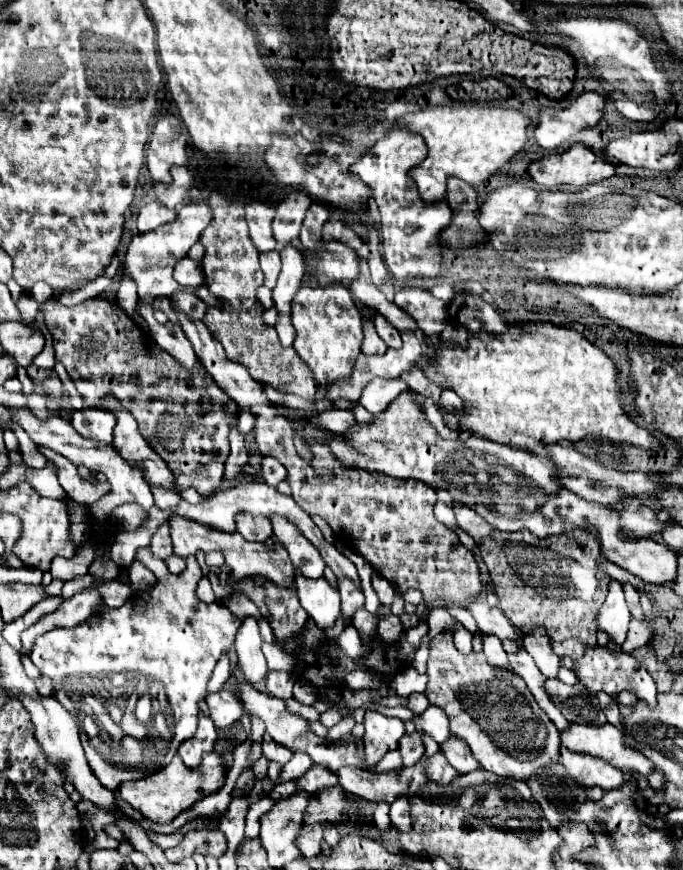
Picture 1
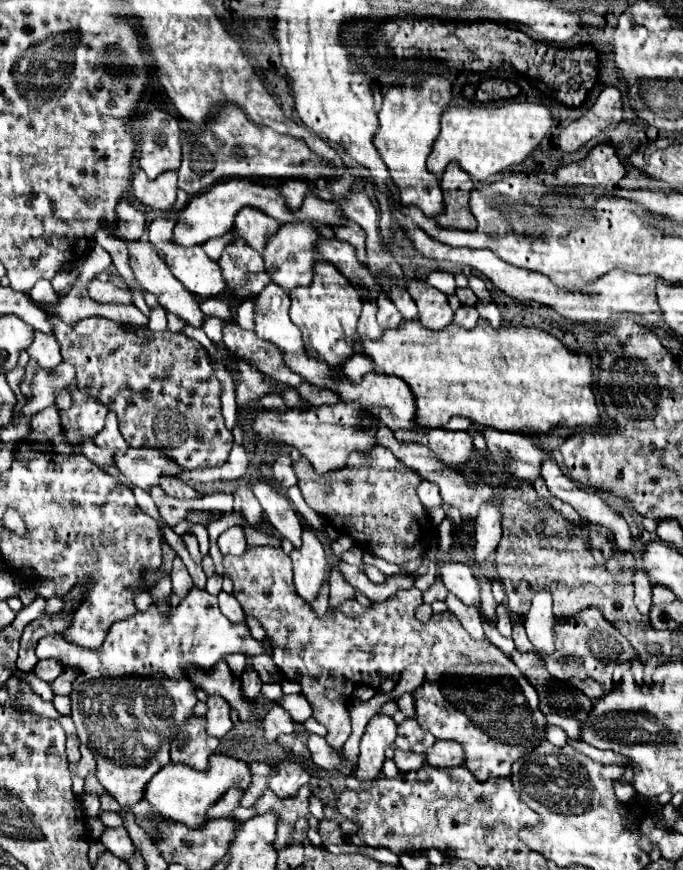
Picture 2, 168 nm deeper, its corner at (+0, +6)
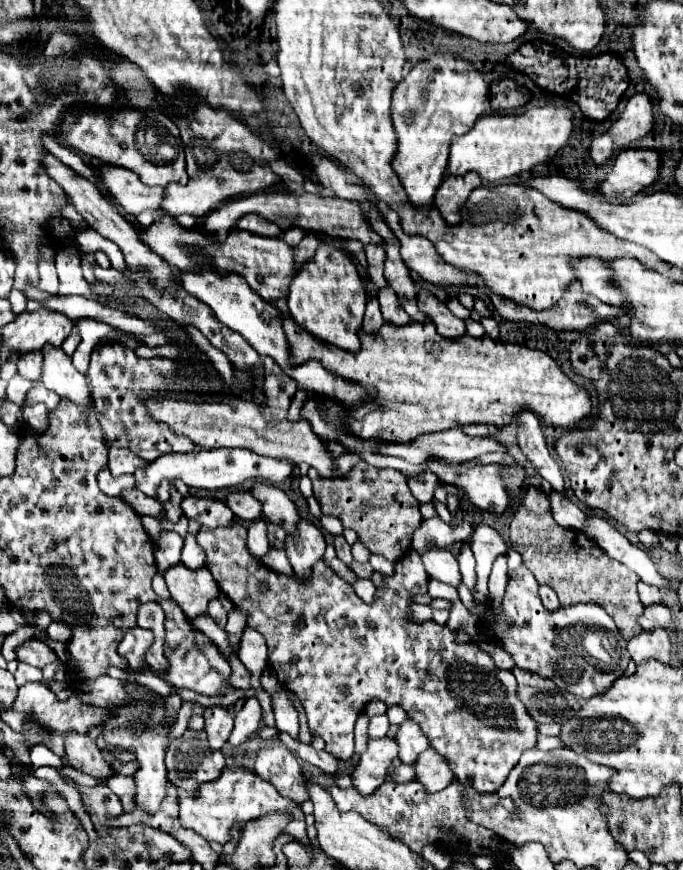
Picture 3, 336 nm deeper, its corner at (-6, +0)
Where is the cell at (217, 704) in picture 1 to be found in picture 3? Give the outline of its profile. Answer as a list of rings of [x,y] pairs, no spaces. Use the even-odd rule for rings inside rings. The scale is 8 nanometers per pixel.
[[[211,706],[211,708],[205,708],[203,718],[205,718],[205,728],[203,728],[203,730],[205,730],[205,734],[207,734],[209,748],[211,748],[211,750],[221,750],[223,744],[227,742],[229,734],[231,734],[233,716],[229,714],[227,708]]]

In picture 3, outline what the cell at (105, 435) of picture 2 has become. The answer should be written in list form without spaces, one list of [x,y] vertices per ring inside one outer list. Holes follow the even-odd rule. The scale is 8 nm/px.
[[[123,448],[109,450],[109,470],[113,476],[133,474],[137,468],[143,468],[143,466],[147,466],[147,462],[143,462],[139,456],[131,454],[129,450],[123,450]]]

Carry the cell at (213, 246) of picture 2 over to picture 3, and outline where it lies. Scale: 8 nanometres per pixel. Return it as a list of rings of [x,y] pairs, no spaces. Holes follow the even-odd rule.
[[[259,214],[243,216],[243,218],[239,218],[239,222],[235,226],[239,230],[247,230],[247,232],[253,232],[253,234],[259,234],[259,236],[279,236],[281,234],[281,230],[273,222],[267,222]]]

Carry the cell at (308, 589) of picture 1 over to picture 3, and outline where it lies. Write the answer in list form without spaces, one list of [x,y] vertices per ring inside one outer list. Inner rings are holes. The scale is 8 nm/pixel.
[[[301,520],[291,536],[285,538],[285,552],[297,578],[309,578],[313,562],[323,558],[325,538],[319,526]]]

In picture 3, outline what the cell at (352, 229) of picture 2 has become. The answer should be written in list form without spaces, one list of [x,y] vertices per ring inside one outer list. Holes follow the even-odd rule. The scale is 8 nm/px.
[[[366,245],[365,254],[367,254],[367,273],[370,281],[376,289],[386,286],[386,280],[383,278],[383,264],[385,264],[386,255],[383,247]]]

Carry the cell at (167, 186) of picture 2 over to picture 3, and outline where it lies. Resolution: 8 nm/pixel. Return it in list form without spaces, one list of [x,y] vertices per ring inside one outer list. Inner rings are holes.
[[[99,166],[99,178],[105,186],[107,196],[125,214],[135,216],[143,210],[157,210],[159,202],[163,202],[163,188],[143,184],[139,174],[131,170],[115,166]]]

